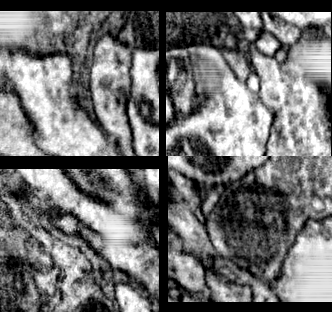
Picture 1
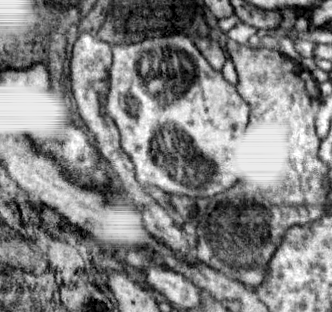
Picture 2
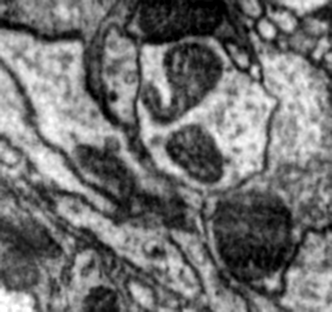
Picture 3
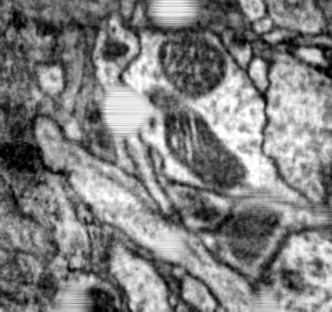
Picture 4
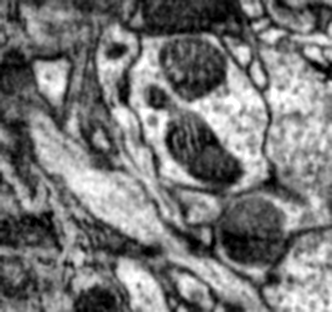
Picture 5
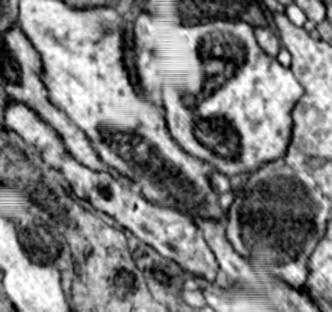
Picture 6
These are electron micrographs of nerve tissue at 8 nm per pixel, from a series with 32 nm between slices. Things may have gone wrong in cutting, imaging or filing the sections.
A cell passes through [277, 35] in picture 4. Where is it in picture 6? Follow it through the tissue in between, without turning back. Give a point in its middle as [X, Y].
[294, 12]

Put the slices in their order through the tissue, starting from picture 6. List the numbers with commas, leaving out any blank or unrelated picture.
6, 3, 1, 2, 5, 4

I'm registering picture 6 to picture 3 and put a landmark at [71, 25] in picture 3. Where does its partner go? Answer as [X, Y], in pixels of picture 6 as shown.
[102, 5]

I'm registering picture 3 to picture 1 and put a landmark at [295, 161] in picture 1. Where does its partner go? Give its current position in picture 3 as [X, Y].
[293, 171]

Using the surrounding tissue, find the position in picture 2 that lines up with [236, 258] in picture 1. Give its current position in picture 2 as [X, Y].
[223, 269]

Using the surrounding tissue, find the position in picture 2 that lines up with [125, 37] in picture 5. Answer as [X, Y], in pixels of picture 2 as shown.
[97, 47]

